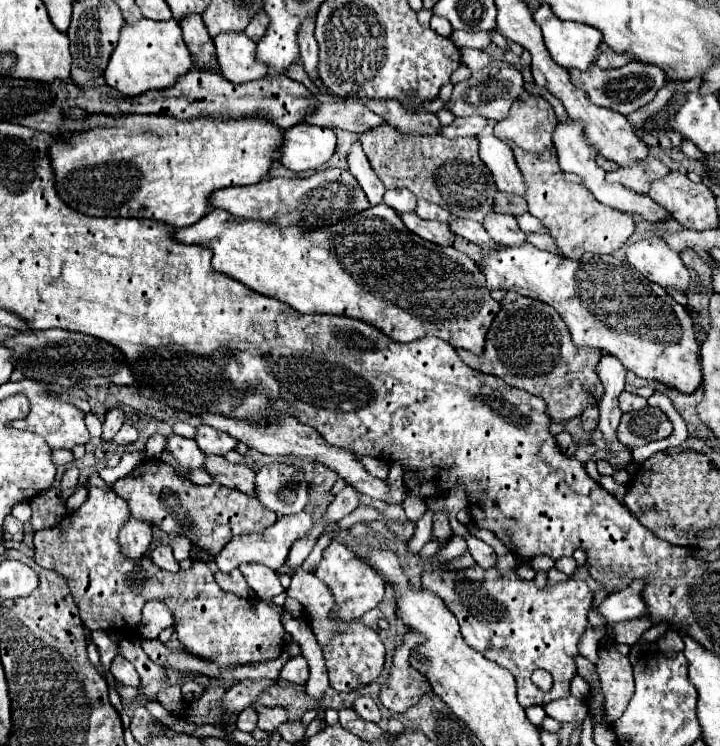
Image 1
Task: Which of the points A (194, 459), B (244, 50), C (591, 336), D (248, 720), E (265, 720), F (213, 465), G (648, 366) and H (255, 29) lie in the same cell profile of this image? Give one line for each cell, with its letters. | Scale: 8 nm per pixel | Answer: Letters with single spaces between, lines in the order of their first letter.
A
B
C G
D
E
F
H

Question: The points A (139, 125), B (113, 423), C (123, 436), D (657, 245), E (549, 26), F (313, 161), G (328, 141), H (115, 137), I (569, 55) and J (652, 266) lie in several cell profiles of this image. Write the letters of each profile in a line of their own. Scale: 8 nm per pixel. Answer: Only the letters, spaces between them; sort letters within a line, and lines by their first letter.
A H
B
C
D J
E I
F G

